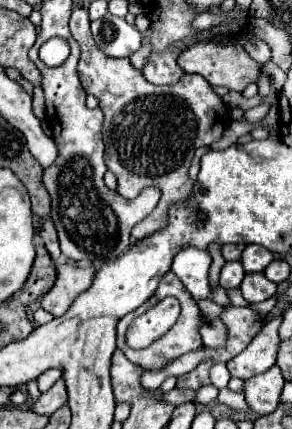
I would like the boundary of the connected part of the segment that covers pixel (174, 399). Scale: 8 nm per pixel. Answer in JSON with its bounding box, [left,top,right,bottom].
[164,389,194,405]

